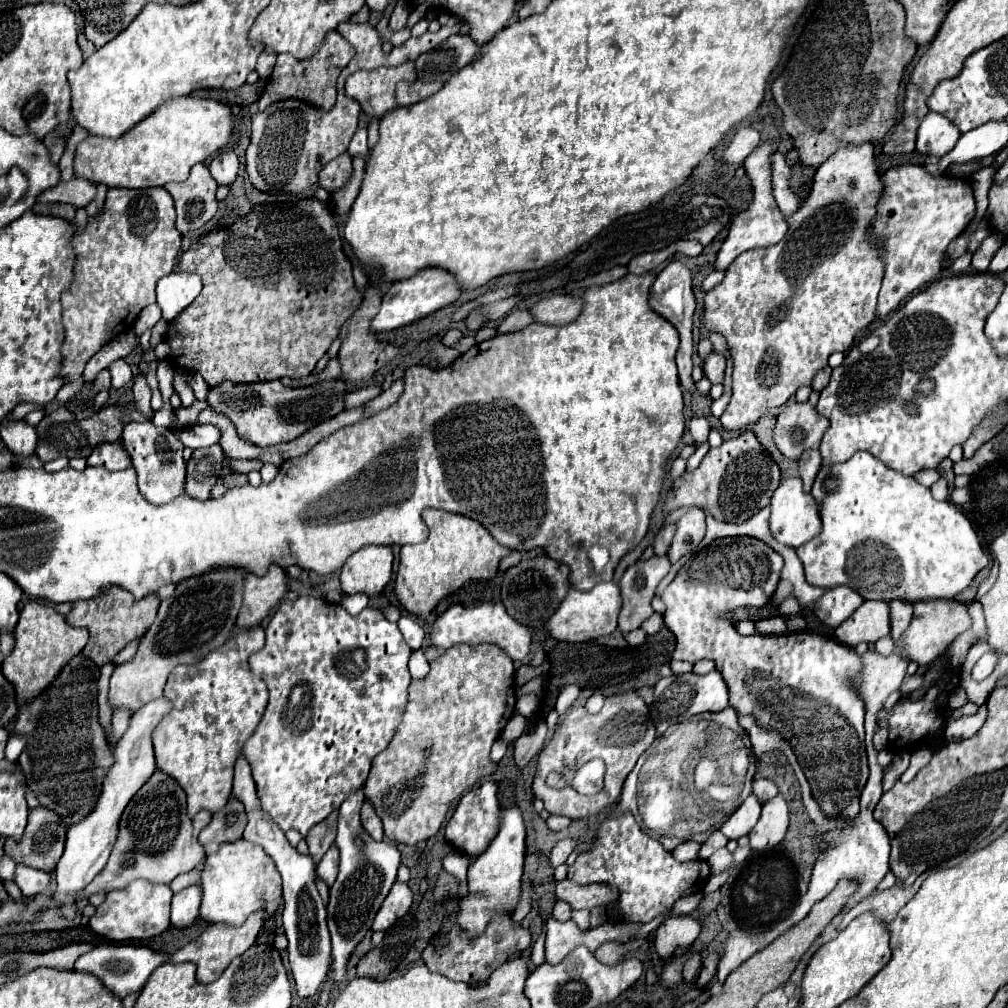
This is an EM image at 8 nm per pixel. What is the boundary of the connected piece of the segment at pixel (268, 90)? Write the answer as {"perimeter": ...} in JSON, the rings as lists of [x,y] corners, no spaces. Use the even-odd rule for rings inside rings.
{"perimeter":[[[330,30],[326,34],[320,50],[312,58],[296,60],[290,54],[280,54],[278,62],[274,66],[274,72],[272,72],[272,76],[270,76],[262,96],[258,100],[260,110],[264,110],[272,102],[278,102],[278,100],[284,100],[284,98],[300,98],[304,102],[310,102],[310,104],[322,108],[322,110],[332,108],[332,104],[336,102],[336,80],[338,80],[338,74],[352,60],[352,56],[354,56],[354,48],[336,30]]]}

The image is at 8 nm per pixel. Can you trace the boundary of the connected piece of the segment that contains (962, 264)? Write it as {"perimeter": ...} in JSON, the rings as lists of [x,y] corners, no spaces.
{"perimeter":[[[966,252],[966,254],[957,258],[949,267],[950,272],[954,274],[962,274],[970,270],[972,260],[972,254]]]}

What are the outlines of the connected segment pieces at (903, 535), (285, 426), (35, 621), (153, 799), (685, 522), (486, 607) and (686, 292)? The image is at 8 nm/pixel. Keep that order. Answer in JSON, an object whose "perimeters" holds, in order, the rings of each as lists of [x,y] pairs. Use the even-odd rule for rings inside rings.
{"perimeters":[[[[856,452],[848,462],[838,466],[824,466],[816,476],[812,496],[820,510],[822,532],[818,538],[796,550],[812,586],[828,590],[844,584],[860,592],[866,600],[884,602],[894,598],[910,604],[938,598],[950,600],[988,564],[988,556],[984,554],[970,520],[952,502],[934,500],[930,488],[918,484],[912,476],[886,468],[868,452]]],[[[342,378],[338,382],[326,380],[322,382],[322,386],[314,384],[308,388],[286,388],[280,380],[262,382],[262,384],[224,382],[216,388],[210,388],[206,402],[234,422],[240,438],[244,438],[250,444],[266,448],[280,442],[290,442],[300,434],[304,434],[306,430],[310,430],[312,426],[342,412],[344,394],[348,390],[350,388],[344,384]]],[[[28,602],[20,610],[20,620],[18,620],[18,626],[14,630],[14,638],[16,638],[14,650],[4,660],[2,672],[4,672],[6,680],[14,684],[16,694],[18,694],[18,702],[24,704],[32,696],[40,694],[56,678],[60,668],[74,654],[82,652],[82,648],[88,642],[88,630],[72,628],[66,622],[66,618],[62,614],[58,614],[54,610],[54,606],[50,606],[50,604]]],[[[156,770],[152,778],[142,786],[142,790],[130,800],[122,818],[118,840],[112,848],[108,864],[104,870],[76,894],[78,898],[88,898],[100,892],[112,892],[128,886],[136,878],[146,878],[154,884],[170,884],[176,876],[190,872],[204,860],[204,848],[198,842],[198,834],[212,820],[210,812],[200,812],[196,818],[186,814],[186,794],[180,784],[162,770]]],[[[690,508],[678,522],[676,522],[676,534],[672,538],[672,544],[668,548],[668,560],[674,564],[680,556],[688,554],[692,548],[700,544],[706,532],[704,522],[704,510],[702,508]]],[[[482,602],[478,606],[472,606],[472,608],[466,608],[466,606],[460,606],[460,604],[454,604],[450,606],[444,614],[438,616],[438,620],[432,624],[432,630],[430,630],[430,638],[432,638],[432,644],[438,646],[440,650],[446,650],[454,644],[496,644],[500,646],[514,662],[522,662],[528,652],[530,652],[530,642],[532,642],[532,632],[522,626],[520,622],[516,622],[506,610],[504,610],[504,604],[502,602]]],[[[670,262],[664,270],[660,270],[656,282],[650,288],[650,306],[654,312],[658,312],[660,316],[664,316],[680,334],[680,348],[678,348],[678,372],[680,372],[680,384],[686,390],[688,396],[692,396],[694,392],[694,380],[690,376],[692,372],[692,316],[696,310],[696,300],[694,300],[694,292],[692,292],[692,272],[684,262]]]]}

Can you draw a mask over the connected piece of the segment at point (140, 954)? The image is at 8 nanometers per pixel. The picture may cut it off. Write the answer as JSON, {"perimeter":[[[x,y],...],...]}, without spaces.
{"perimeter":[[[120,944],[120,946],[96,946],[92,948],[88,954],[82,954],[76,964],[74,964],[74,970],[80,970],[80,972],[90,972],[94,976],[98,976],[104,986],[118,998],[124,998],[136,990],[140,990],[148,976],[162,964],[166,962],[170,956],[168,954],[158,954],[158,952],[152,952],[150,948],[146,946],[130,946],[130,944]]]}

